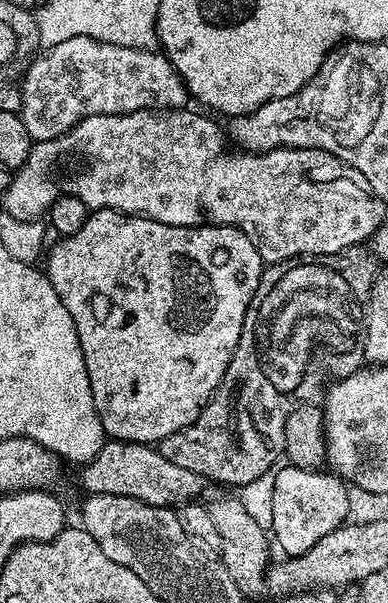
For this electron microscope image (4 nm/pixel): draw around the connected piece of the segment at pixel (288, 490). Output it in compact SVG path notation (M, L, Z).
M290 465L280 466L275 471L271 494L273 521L270 534L273 536L274 546L278 550L280 547L282 554L287 557L313 549L313 545L317 545L321 537L333 533L348 522L347 514L351 511L350 493L352 494L348 484L334 473L323 469L310 471Z

